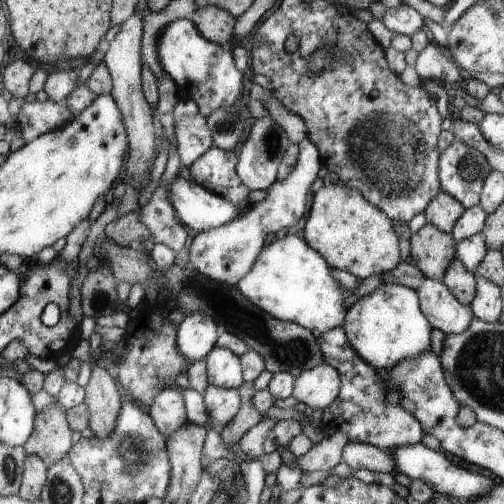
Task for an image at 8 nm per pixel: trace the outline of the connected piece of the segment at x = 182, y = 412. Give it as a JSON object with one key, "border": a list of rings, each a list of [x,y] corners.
{"border":[[[174,389],[160,391],[146,409],[155,421],[155,426],[168,437],[180,429],[187,420],[184,397]]]}

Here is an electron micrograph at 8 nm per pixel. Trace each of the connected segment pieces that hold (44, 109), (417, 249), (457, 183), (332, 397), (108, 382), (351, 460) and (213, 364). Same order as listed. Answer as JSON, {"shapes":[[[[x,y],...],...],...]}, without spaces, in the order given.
{"shapes":[[[[24,102],[19,109],[17,130],[24,142],[29,143],[47,132],[62,128],[73,120],[73,112],[64,104],[46,102]]],[[[426,223],[409,240],[414,264],[429,279],[441,281],[455,258],[458,244],[452,233],[446,234],[433,224]]],[[[454,141],[444,150],[439,163],[442,192],[452,195],[466,208],[478,204],[483,182],[492,171],[484,154],[462,141]]],[[[322,362],[295,377],[292,396],[298,403],[310,406],[313,410],[326,409],[338,398],[341,386],[339,371]]],[[[94,364],[85,386],[85,403],[89,412],[89,427],[94,436],[106,438],[115,427],[121,409],[120,392],[113,372]]],[[[350,440],[343,448],[343,462],[354,471],[366,469],[372,472],[388,472],[393,476],[398,473],[385,449]]],[[[215,347],[204,360],[207,362],[209,385],[223,389],[239,389],[244,383],[242,359],[230,349]]]]}

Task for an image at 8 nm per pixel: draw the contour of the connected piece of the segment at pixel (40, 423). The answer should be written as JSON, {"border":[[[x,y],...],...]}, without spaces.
{"border":[[[58,402],[36,413],[35,429],[22,445],[28,455],[39,456],[47,466],[67,456],[72,446],[72,430],[67,411]]]}

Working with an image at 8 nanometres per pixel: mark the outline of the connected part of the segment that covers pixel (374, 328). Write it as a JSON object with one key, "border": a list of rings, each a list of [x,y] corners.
{"border":[[[382,283],[347,308],[342,327],[356,354],[378,371],[431,350],[433,327],[423,313],[420,296],[411,287]]]}

